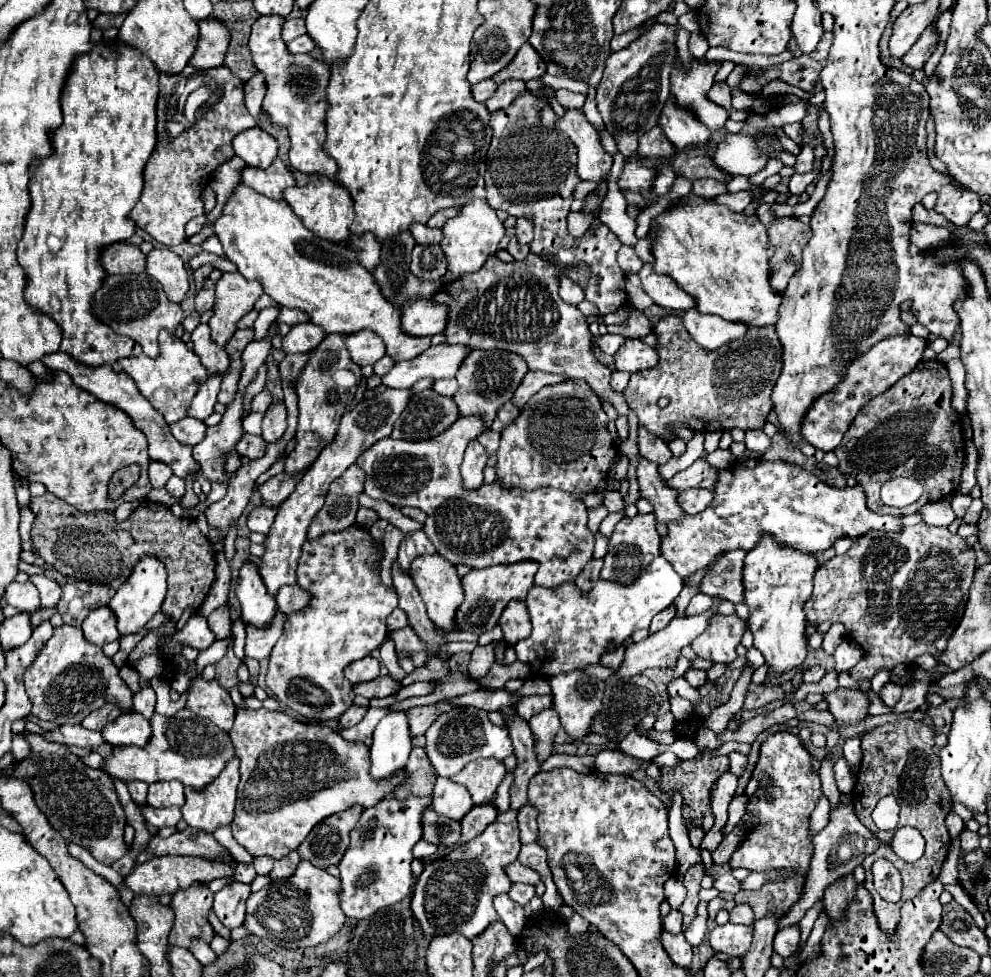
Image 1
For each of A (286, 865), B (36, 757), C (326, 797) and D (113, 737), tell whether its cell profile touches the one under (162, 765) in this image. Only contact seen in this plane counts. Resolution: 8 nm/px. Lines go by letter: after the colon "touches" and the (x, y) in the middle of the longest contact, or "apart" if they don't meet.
A: apart
B: touches (105, 773)
C: touches (231, 742)
D: touches (135, 745)

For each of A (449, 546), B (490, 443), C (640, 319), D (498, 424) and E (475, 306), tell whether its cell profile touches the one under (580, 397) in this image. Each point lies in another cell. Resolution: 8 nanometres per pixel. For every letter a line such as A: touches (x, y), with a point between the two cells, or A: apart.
A: touches (539, 488)
B: touches (499, 441)
C: apart
D: touches (512, 422)
E: touches (588, 386)

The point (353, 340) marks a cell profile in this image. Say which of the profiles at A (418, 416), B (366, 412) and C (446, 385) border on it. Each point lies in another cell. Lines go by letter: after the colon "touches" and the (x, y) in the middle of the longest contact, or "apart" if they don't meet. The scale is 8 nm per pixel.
A: apart
B: apart
C: apart

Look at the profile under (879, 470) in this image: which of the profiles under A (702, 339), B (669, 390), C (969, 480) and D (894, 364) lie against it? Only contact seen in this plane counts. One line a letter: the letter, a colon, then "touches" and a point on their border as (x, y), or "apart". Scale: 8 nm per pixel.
A: apart
B: apart
C: touches (962, 465)
D: touches (873, 398)

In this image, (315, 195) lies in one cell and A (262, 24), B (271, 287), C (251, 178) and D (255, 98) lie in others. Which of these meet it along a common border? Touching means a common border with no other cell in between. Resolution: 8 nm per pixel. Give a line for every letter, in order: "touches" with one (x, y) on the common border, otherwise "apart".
A: touches (327, 177)
B: touches (308, 228)
C: touches (286, 188)
D: apart

